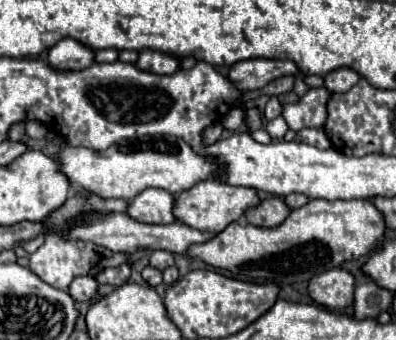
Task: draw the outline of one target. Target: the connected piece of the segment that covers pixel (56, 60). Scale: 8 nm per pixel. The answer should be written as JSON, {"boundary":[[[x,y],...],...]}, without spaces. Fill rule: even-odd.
{"boundary":[[[65,37],[49,49],[47,61],[55,71],[77,71],[93,63],[93,51],[79,41]]]}

